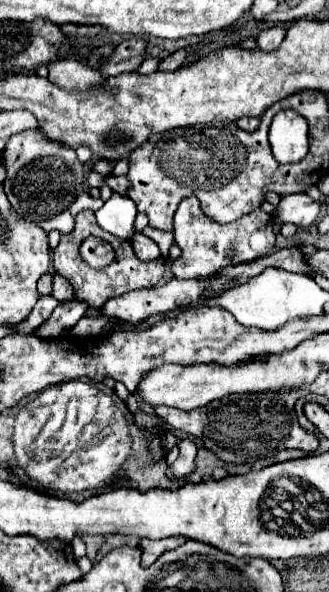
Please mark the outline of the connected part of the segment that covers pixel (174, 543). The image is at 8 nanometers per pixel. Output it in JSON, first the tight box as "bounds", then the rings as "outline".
{"bounds":[139,536,186,568],"outline":[[[174,536],[161,540],[142,539],[139,544],[139,548],[141,548],[141,566],[143,568],[151,566],[151,562],[155,562],[163,552],[175,550],[185,541],[186,538],[184,536]]]}

